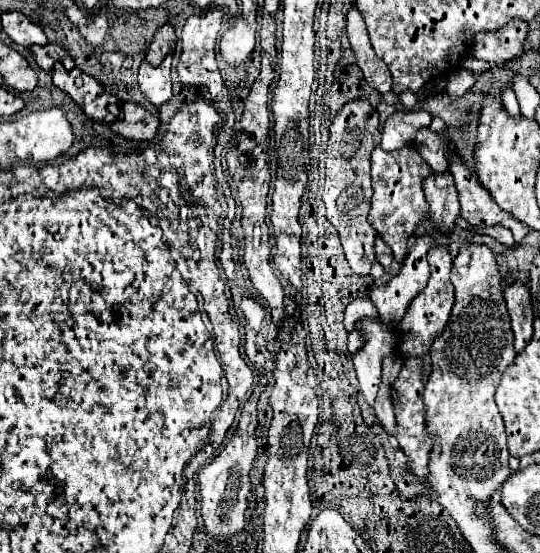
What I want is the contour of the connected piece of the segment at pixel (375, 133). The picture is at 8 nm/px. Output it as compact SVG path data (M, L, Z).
M359 98L359 100L351 100L347 104L343 104L337 112L337 116L333 118L331 126L329 126L329 142L327 142L327 150L325 150L325 186L323 186L323 204L327 208L327 220L337 228L339 238L341 238L341 246L345 250L347 262L351 266L351 270L359 276L369 276L371 272L371 264L375 262L373 258L373 244L377 238L375 228L369 224L367 216L369 216L369 208L371 208L371 196L373 196L373 188L371 188L371 180L369 180L369 156L371 150L379 146L381 140L381 132L379 132L379 114L377 110L369 104L369 100Z

